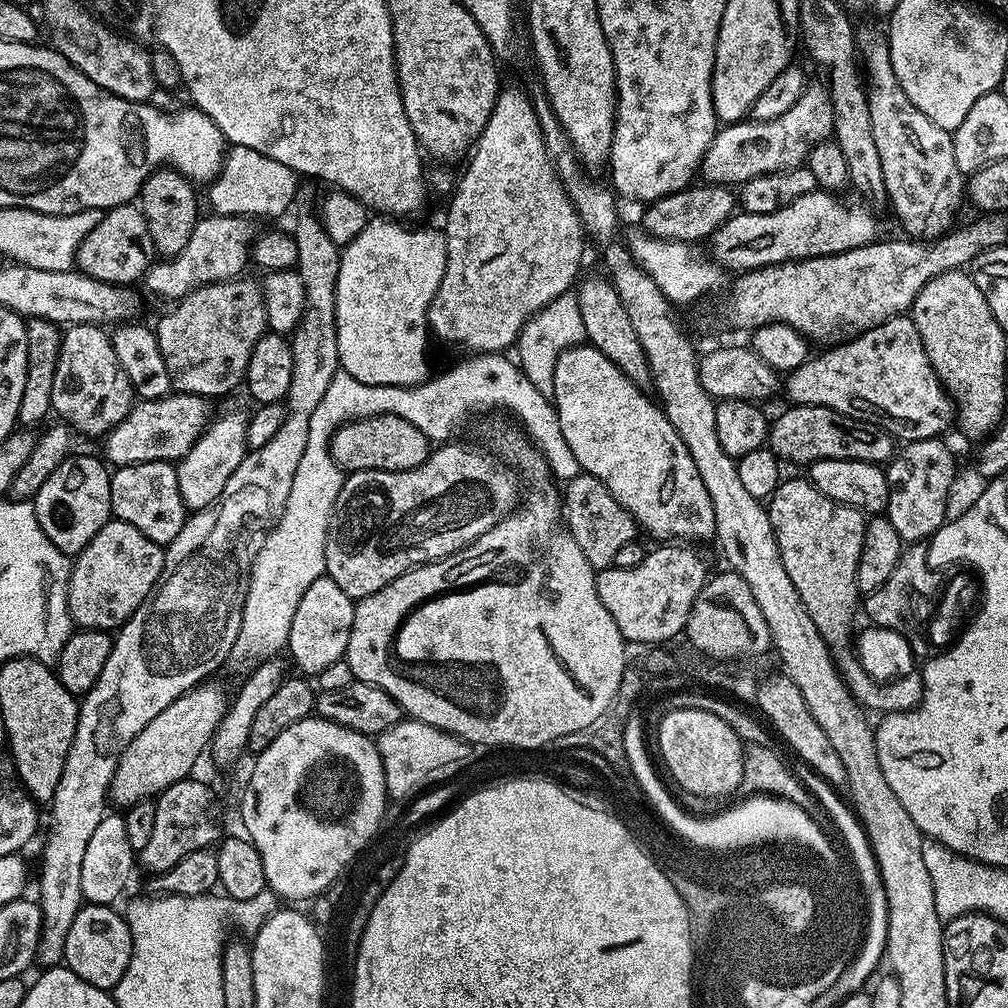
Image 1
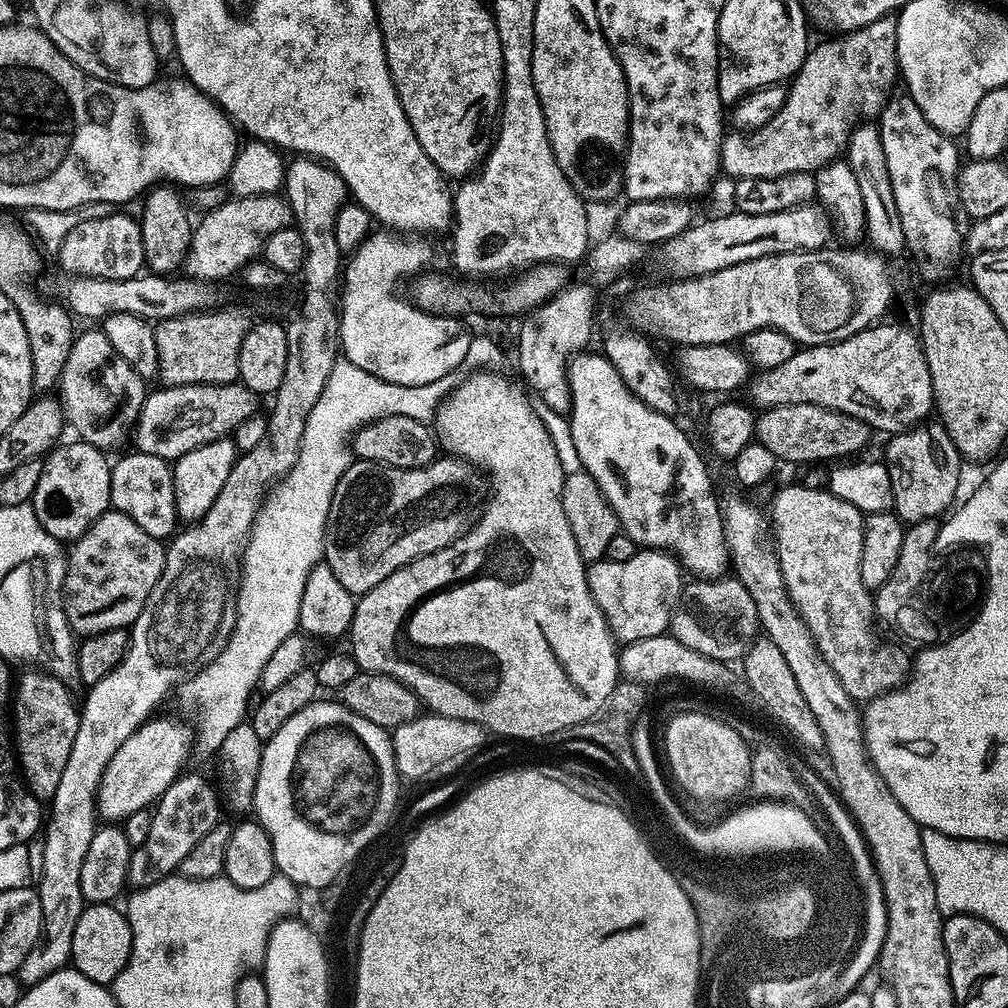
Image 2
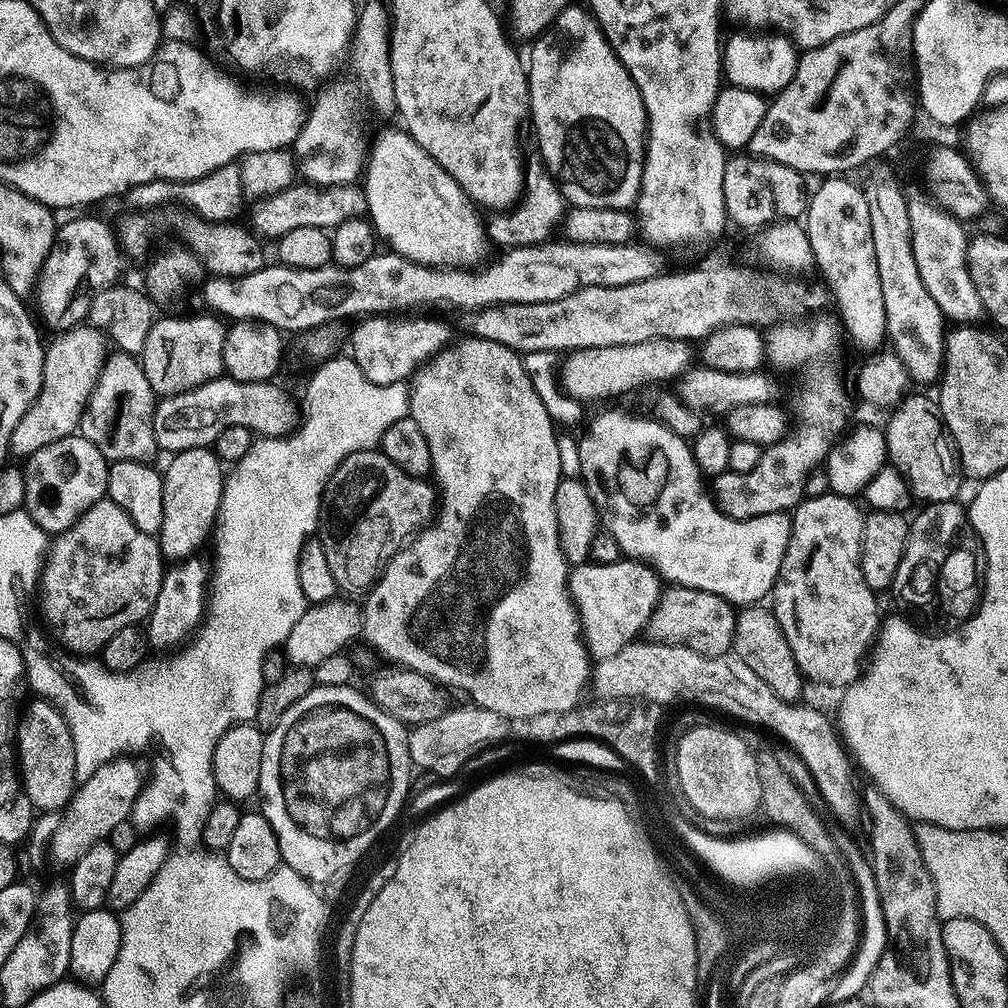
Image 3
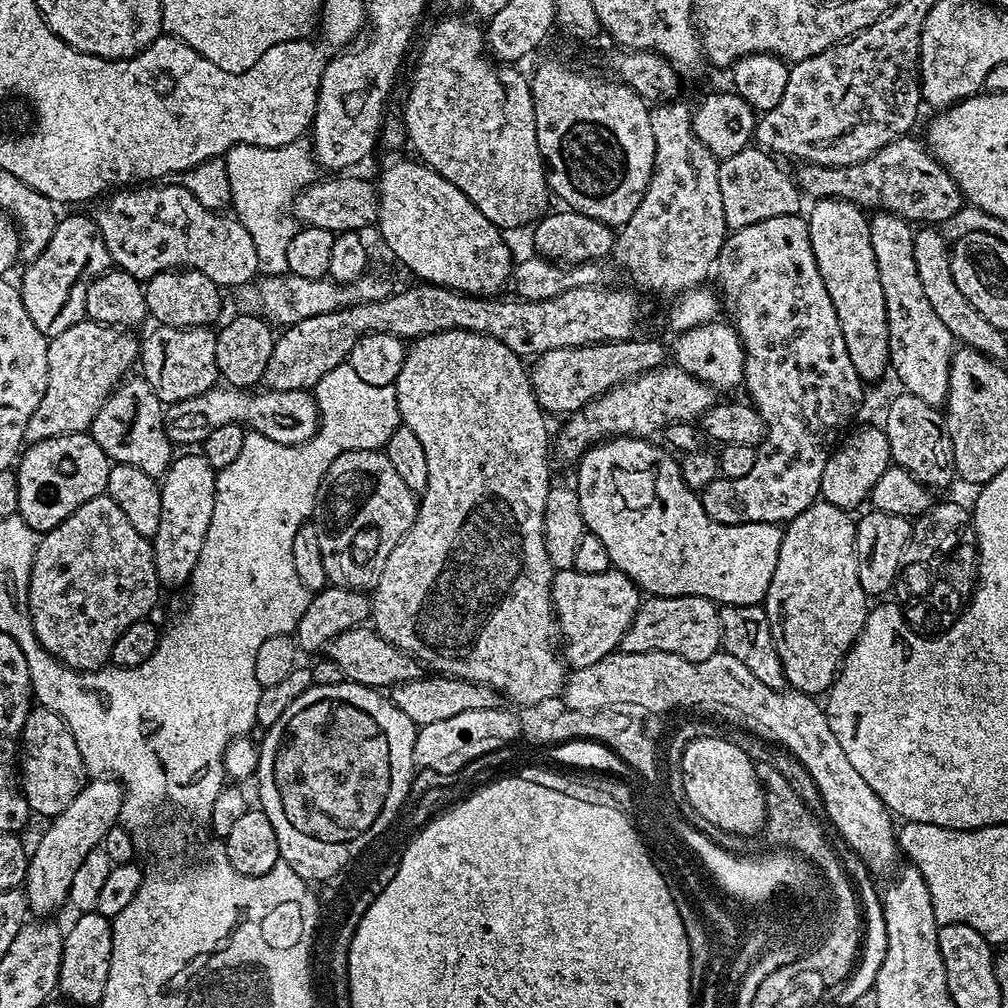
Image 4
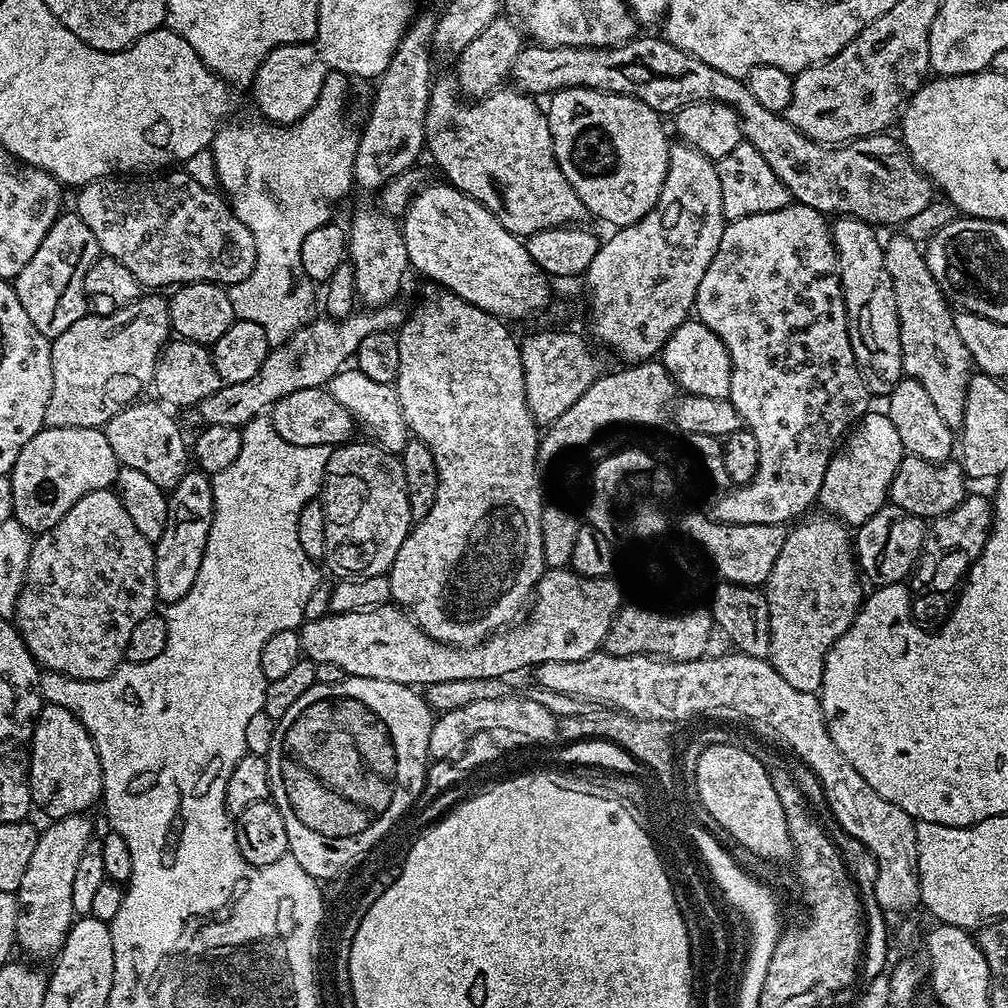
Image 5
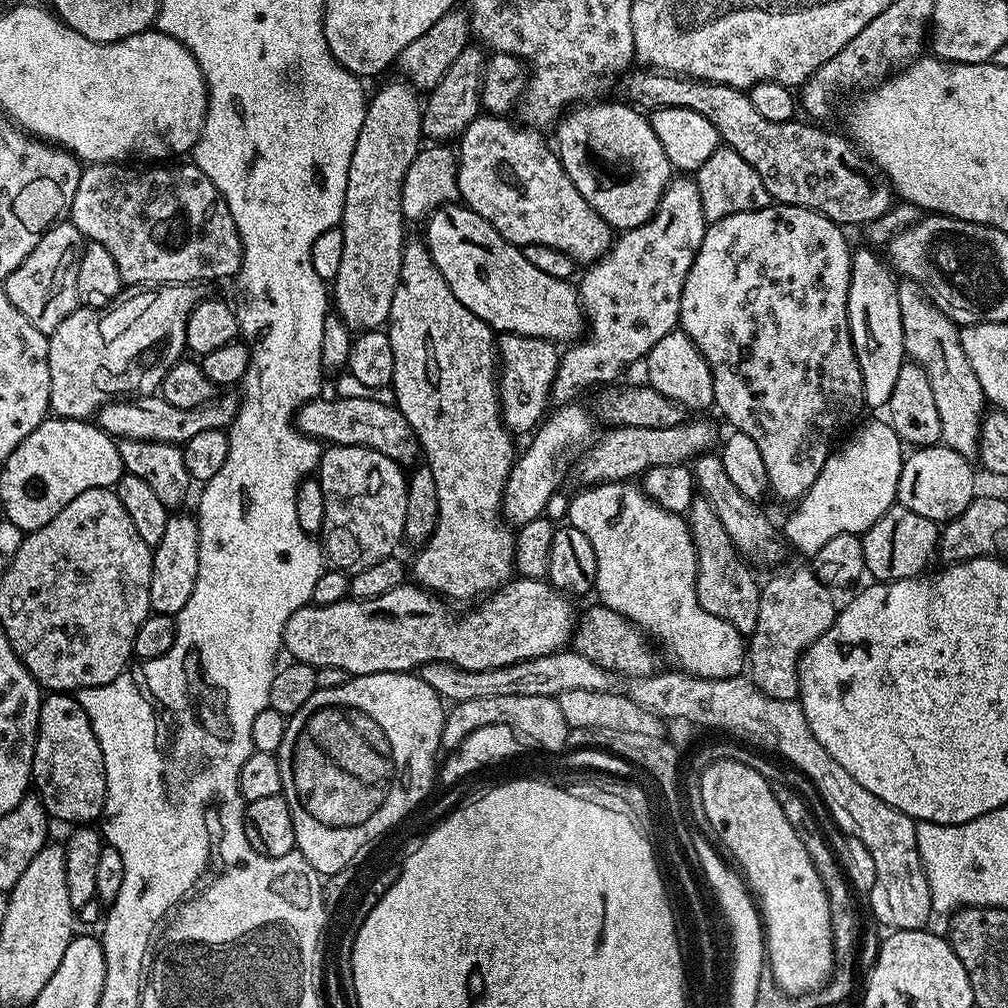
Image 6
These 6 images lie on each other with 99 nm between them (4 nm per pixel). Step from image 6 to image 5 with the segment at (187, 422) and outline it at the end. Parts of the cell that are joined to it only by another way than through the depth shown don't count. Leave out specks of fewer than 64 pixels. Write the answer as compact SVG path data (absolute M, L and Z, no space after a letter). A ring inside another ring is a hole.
M393 302L384 304L381 308L353 311L351 316L337 321L319 318L320 320L301 323L289 340L275 345L269 351L266 362L262 362L262 370L258 370L254 378L221 386L217 392L210 394L210 398L202 398L202 402L195 404L194 413L196 412L201 425L240 428L249 424L257 416L265 415L277 400L286 398L286 394L294 394L294 390L331 385L336 375L355 357L358 346L362 346L364 339L379 332L395 333L404 325L405 315L406 308L400 302Z

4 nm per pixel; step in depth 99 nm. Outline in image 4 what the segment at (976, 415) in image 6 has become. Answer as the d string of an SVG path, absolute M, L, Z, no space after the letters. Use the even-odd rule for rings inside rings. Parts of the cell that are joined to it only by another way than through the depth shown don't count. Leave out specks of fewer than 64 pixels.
M887 210L877 211L870 223L870 242L874 246L878 278L882 278L882 290L886 298L888 359L894 362L894 372L896 368L900 384L904 387L901 389L907 395L917 396L922 398L922 402L940 408L948 398L954 338L942 323L942 318L934 314L934 306L930 306L922 290L918 266L914 266L913 225Z

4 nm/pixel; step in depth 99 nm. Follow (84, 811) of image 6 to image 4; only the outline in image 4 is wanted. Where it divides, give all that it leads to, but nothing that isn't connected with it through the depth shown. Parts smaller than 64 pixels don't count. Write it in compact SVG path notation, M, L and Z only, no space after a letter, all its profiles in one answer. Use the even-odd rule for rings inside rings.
M39 706L28 713L22 733L22 787L27 798L29 811L50 820L66 810L70 802L84 788L88 771L78 750L74 736L70 734L65 720L53 711Z

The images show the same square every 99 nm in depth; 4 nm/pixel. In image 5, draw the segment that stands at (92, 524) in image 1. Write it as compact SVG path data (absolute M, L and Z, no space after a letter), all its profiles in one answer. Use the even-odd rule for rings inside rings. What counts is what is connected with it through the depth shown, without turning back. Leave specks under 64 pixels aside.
M43 427L22 446L10 473L12 481L12 514L29 533L50 530L87 494L112 488L116 482L118 461L110 442L98 428Z

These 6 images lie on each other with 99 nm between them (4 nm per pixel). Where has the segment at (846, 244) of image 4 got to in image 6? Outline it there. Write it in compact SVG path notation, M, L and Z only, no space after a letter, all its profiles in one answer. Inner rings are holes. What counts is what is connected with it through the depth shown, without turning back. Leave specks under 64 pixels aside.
M857 247L852 253L848 291L848 329L852 335L856 361L862 370L864 403L869 409L883 409L887 405L890 394L894 394L898 370L902 370L906 363L902 310L898 310L898 280L893 269L881 257L880 260L870 249Z

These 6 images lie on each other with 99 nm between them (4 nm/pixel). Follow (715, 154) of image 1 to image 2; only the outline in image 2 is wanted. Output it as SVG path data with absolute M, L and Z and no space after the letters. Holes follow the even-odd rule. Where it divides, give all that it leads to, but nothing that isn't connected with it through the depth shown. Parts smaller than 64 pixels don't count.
M889 14L878 18L874 22L870 22L861 28L855 28L853 32L843 33L839 38L832 38L836 40L828 40L825 44L820 44L811 49L808 55L805 56L802 66L796 71L795 76L791 77L790 83L786 88L786 95L784 98L784 105L782 105L774 114L774 118L770 118L770 122L766 122L766 126L755 128L754 131L744 135L735 134L736 136L725 135L720 146L720 163L723 171L729 172L732 178L739 178L741 176L781 176L782 174L790 174L791 172L810 172L817 173L820 169L825 168L827 164L833 163L837 159L836 156L845 151L848 147L848 140L851 138L852 133L856 131L860 120L863 116L879 117L884 108L893 99L892 87L895 86L896 80L901 79L900 74L900 60L896 56L898 50L898 26L896 25L897 17Z

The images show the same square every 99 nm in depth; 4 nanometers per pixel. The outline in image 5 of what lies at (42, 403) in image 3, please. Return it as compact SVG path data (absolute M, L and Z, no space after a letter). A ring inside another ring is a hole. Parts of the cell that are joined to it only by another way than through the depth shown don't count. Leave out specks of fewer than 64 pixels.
M146 294L146 302L142 314L120 332L118 342L116 338L102 340L100 342L100 328L94 326L94 314L85 314L70 330L66 330L61 336L51 341L52 345L52 389L50 390L50 402L46 406L44 423L50 428L65 428L66 426L78 426L79 428L103 429L107 424L108 412L92 412L100 406L100 394L104 394L109 405L127 406L137 399L136 396L143 388L147 389L152 381L152 375L156 369L156 357L163 350L170 339L170 325L168 322L168 300L160 297L160 294Z

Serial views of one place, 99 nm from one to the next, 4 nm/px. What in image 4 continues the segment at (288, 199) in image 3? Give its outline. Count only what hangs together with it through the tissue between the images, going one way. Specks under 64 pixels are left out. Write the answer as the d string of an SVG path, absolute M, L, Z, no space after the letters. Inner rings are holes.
M349 174L333 175L333 180L317 178L313 180L309 188L303 188L294 201L294 215L301 225L309 228L321 228L331 232L350 232L353 230L365 230L377 223L380 219L380 194L375 183L363 180L360 176L348 176Z

